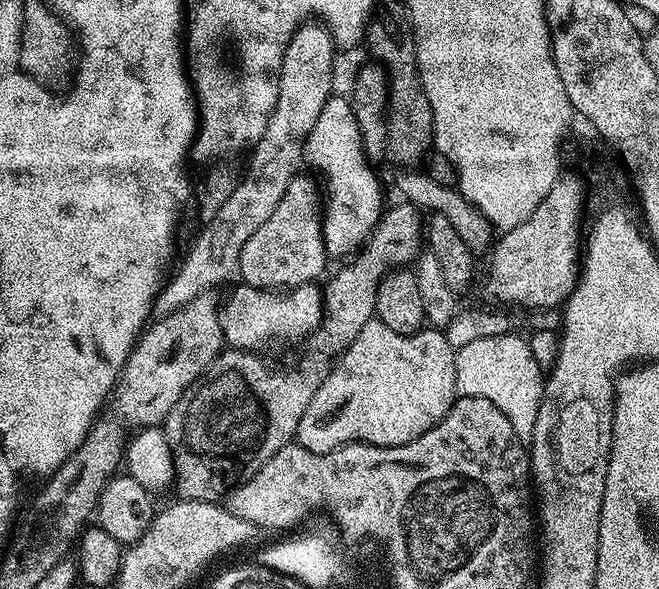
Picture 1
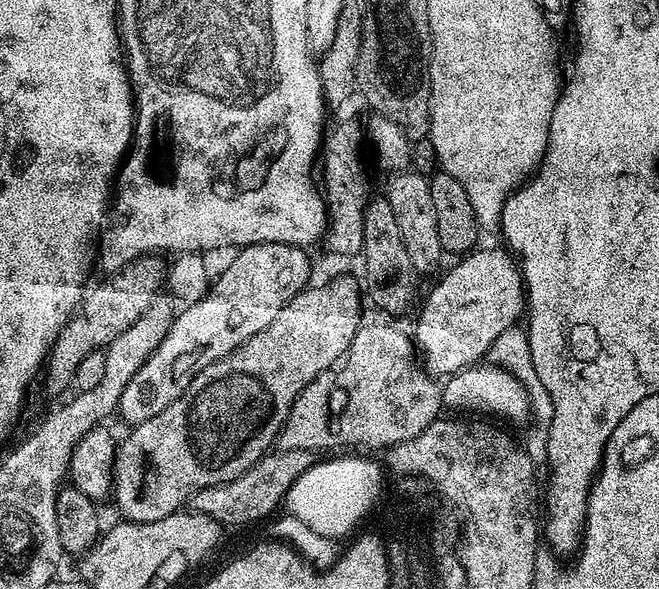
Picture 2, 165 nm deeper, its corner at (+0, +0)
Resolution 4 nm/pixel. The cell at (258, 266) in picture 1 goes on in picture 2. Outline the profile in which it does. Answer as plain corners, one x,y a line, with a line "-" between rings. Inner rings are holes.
252,244
249,248
239,249
235,253
236,256
224,268
224,273
220,276
220,281
213,283
209,287
208,292
198,302
187,305
183,310
185,312
177,311
175,313
170,330
166,334
166,338
162,338
162,342
158,346
158,350
154,350
154,354
146,360
142,366
142,370
138,372
126,384
126,390
122,390
122,398
120,399
120,407
118,409
119,419
124,419
128,426
135,426
146,422
150,418
154,418
154,414
162,414
162,410
166,410
166,406
170,406
170,402
174,402
178,397
185,392
190,386
190,382
194,382
194,378
198,374
202,374
202,370
206,370
206,366
210,366
214,362
218,362
223,356
228,356
235,350
235,348
242,347
250,338
254,338
254,334
258,334
262,330
266,330
266,326
270,326
270,322
274,322
274,318
278,318
278,314
282,314
282,310
289,304
298,293
303,292
305,288
309,287
310,280
308,275
312,272
312,264
308,261
308,256
303,247
293,246
290,244

